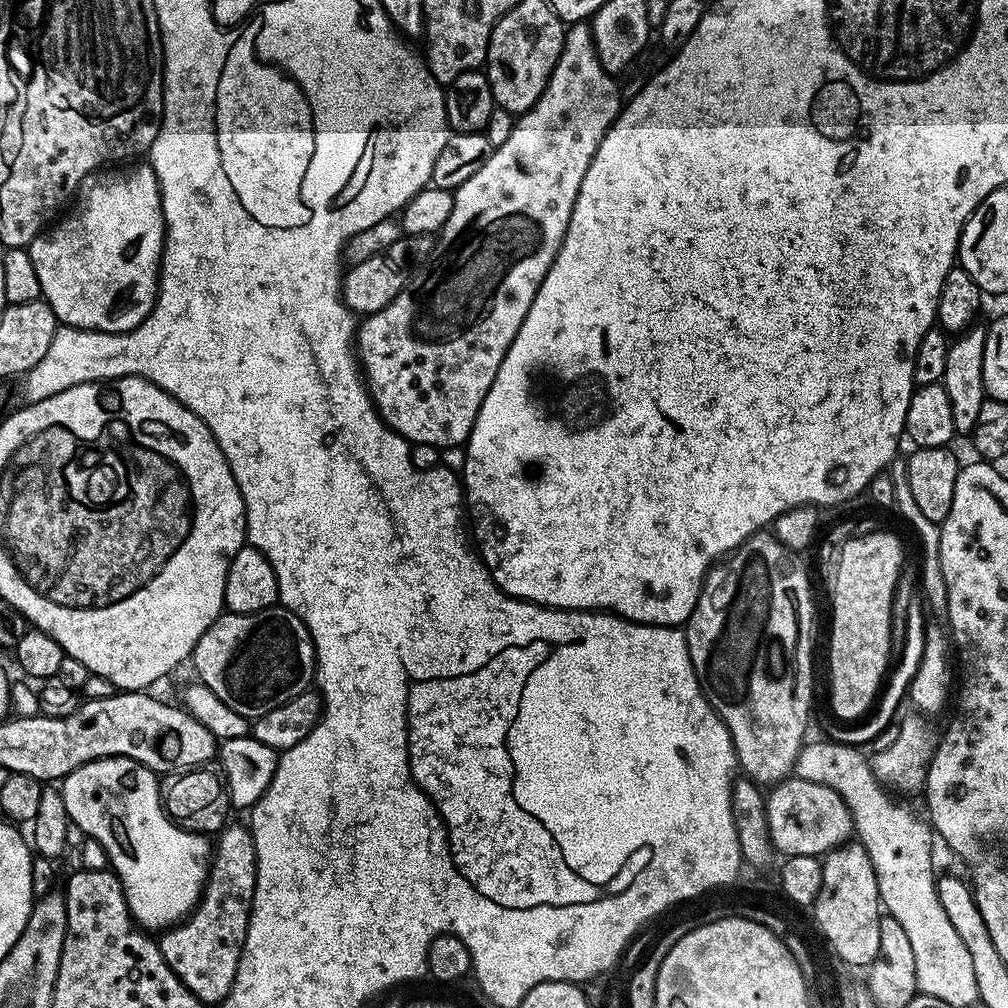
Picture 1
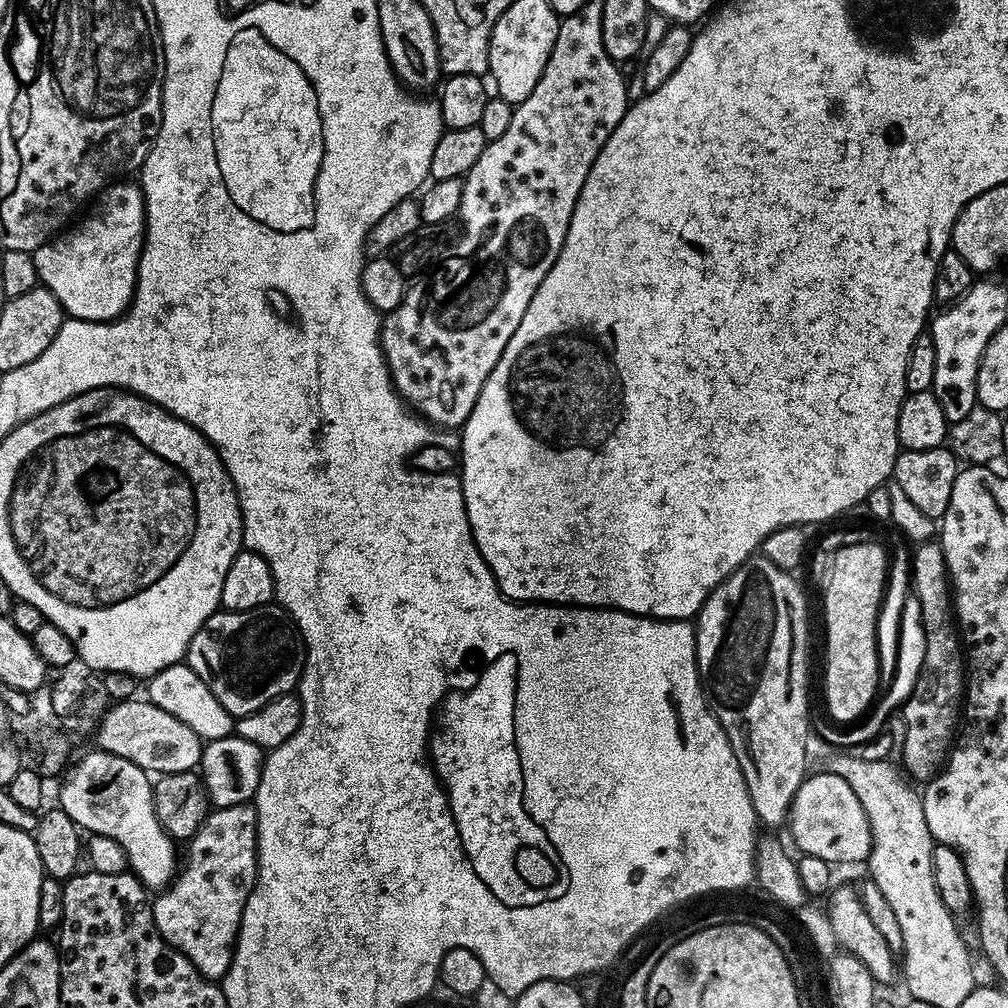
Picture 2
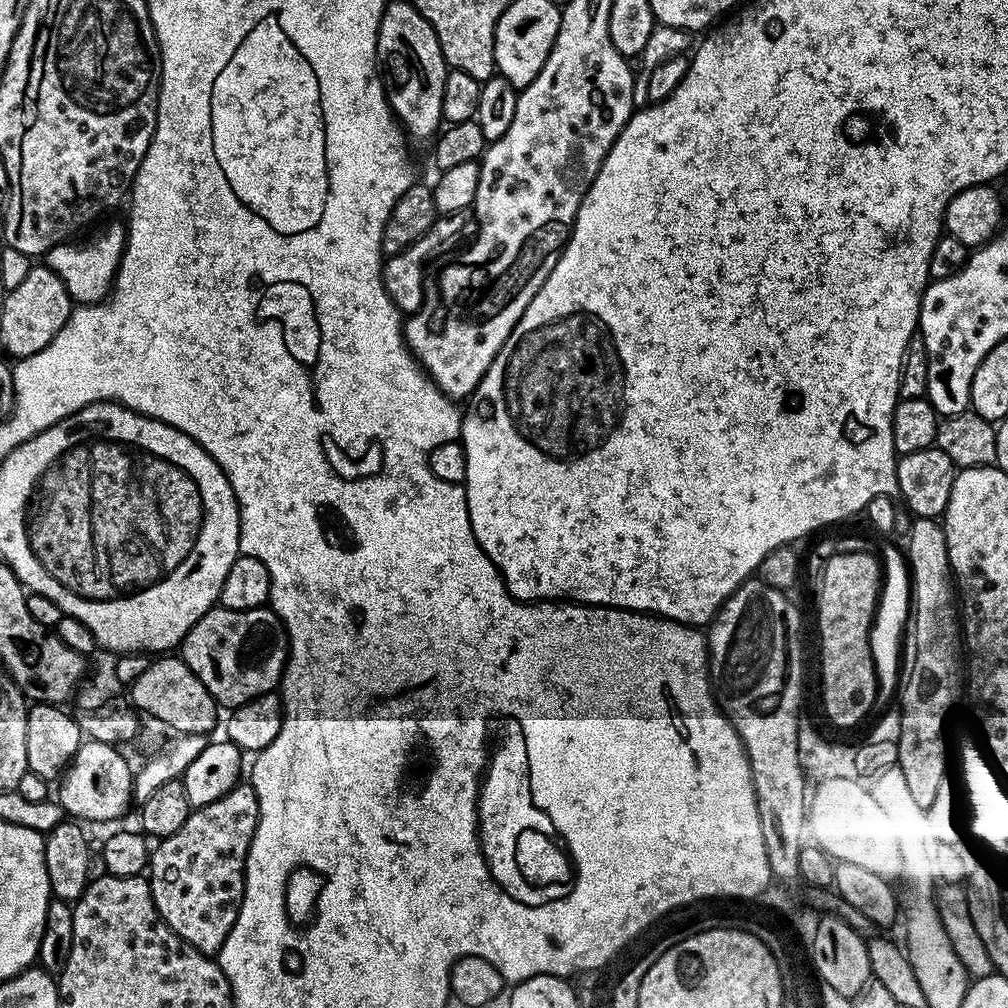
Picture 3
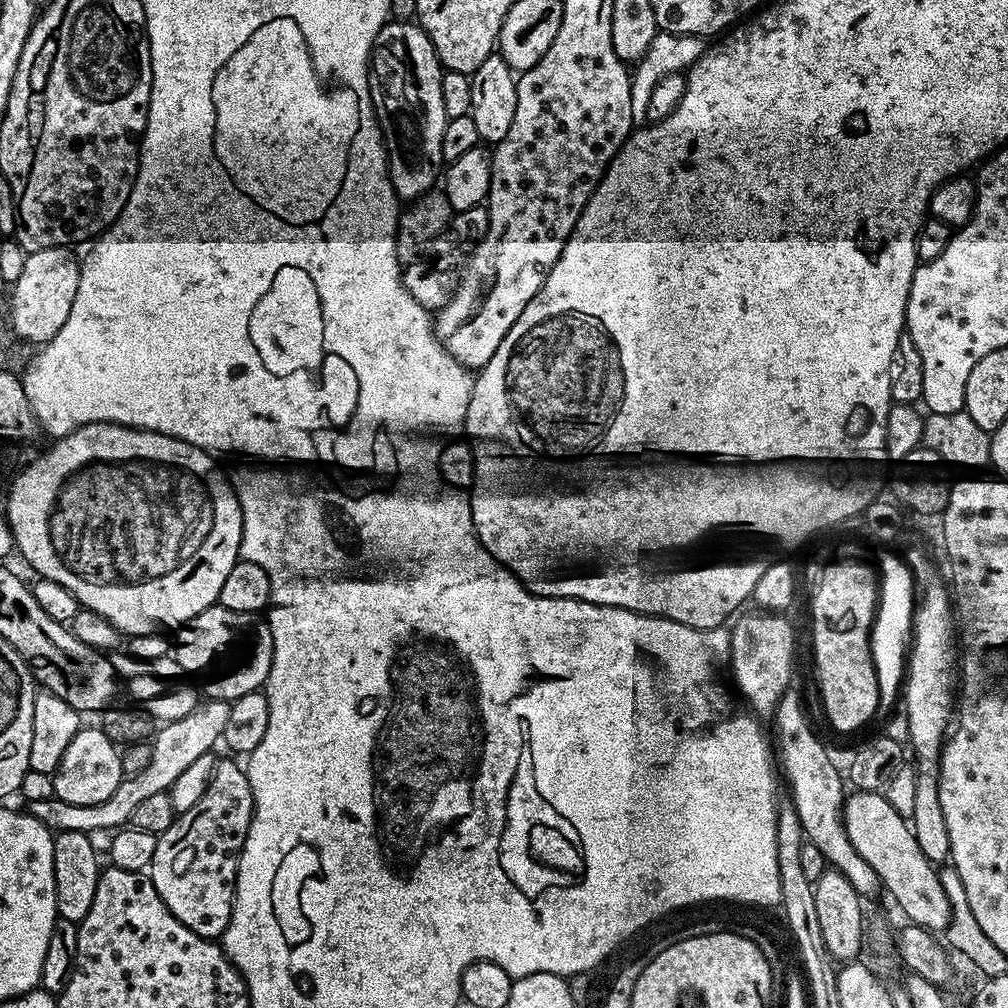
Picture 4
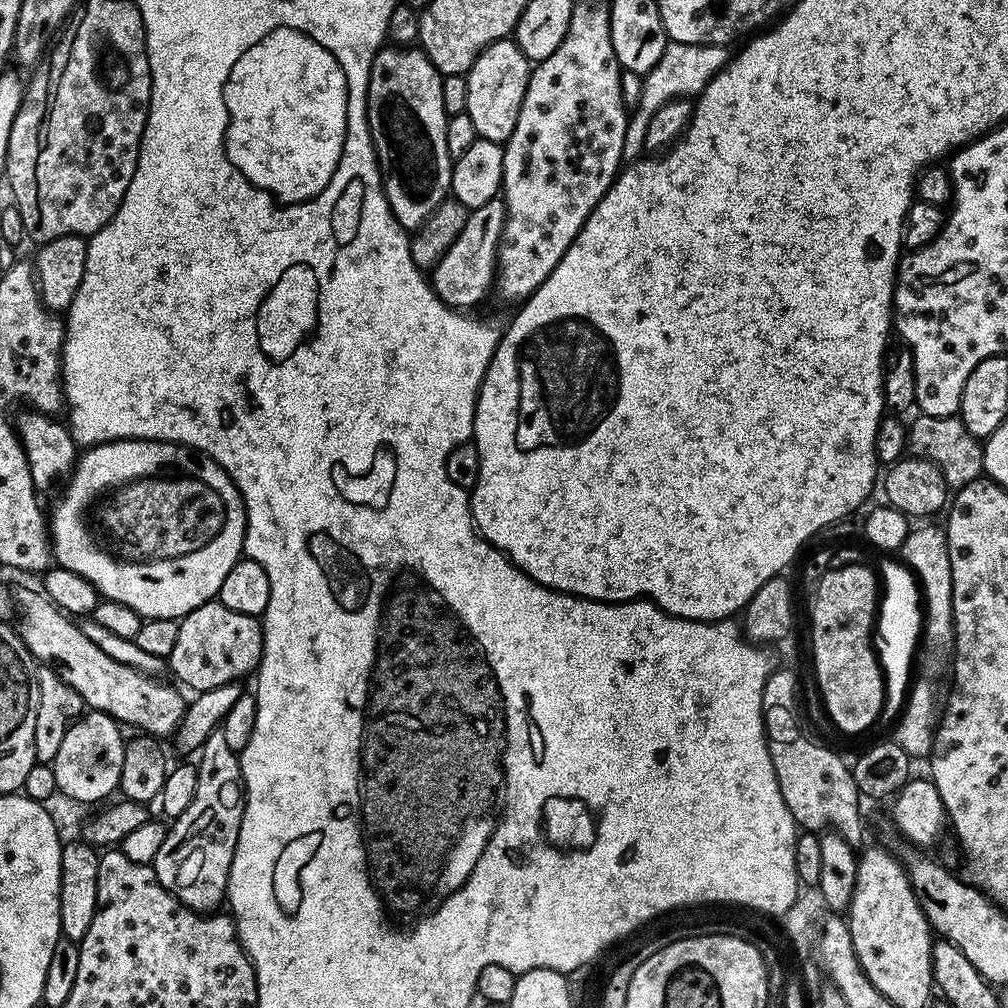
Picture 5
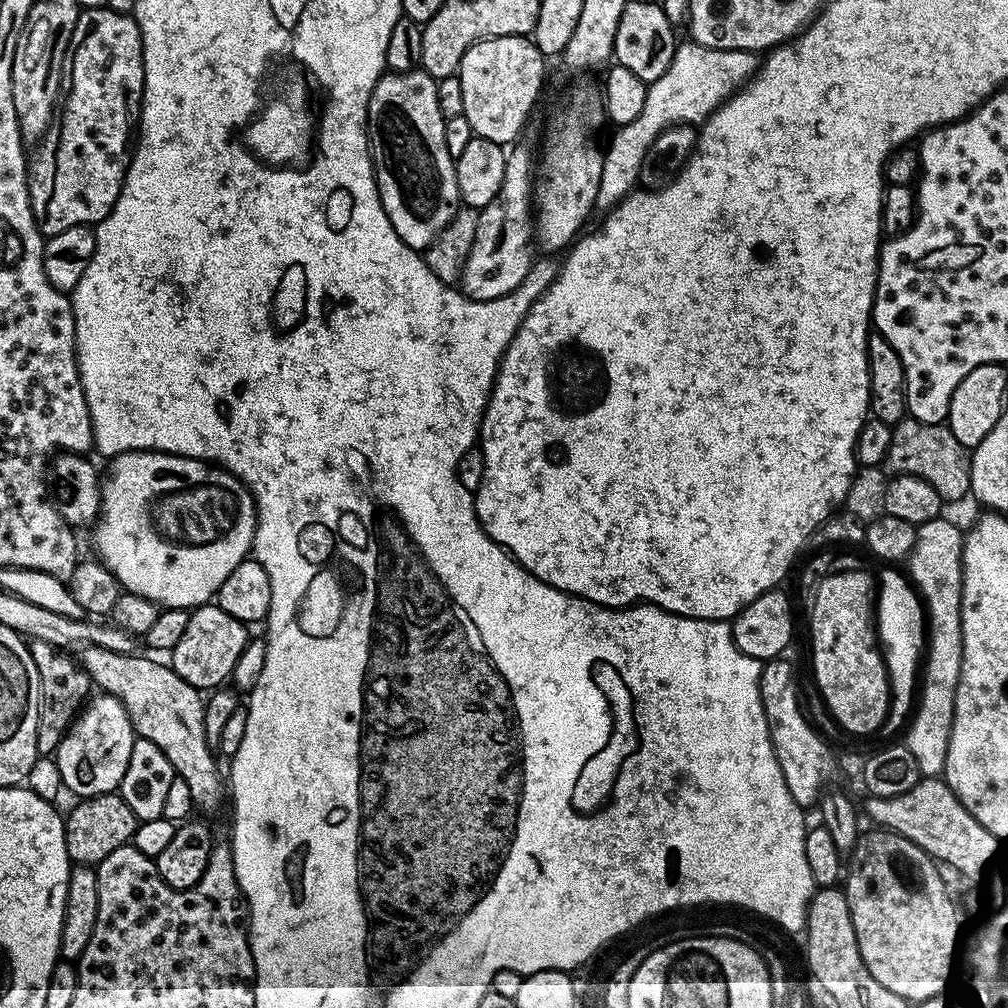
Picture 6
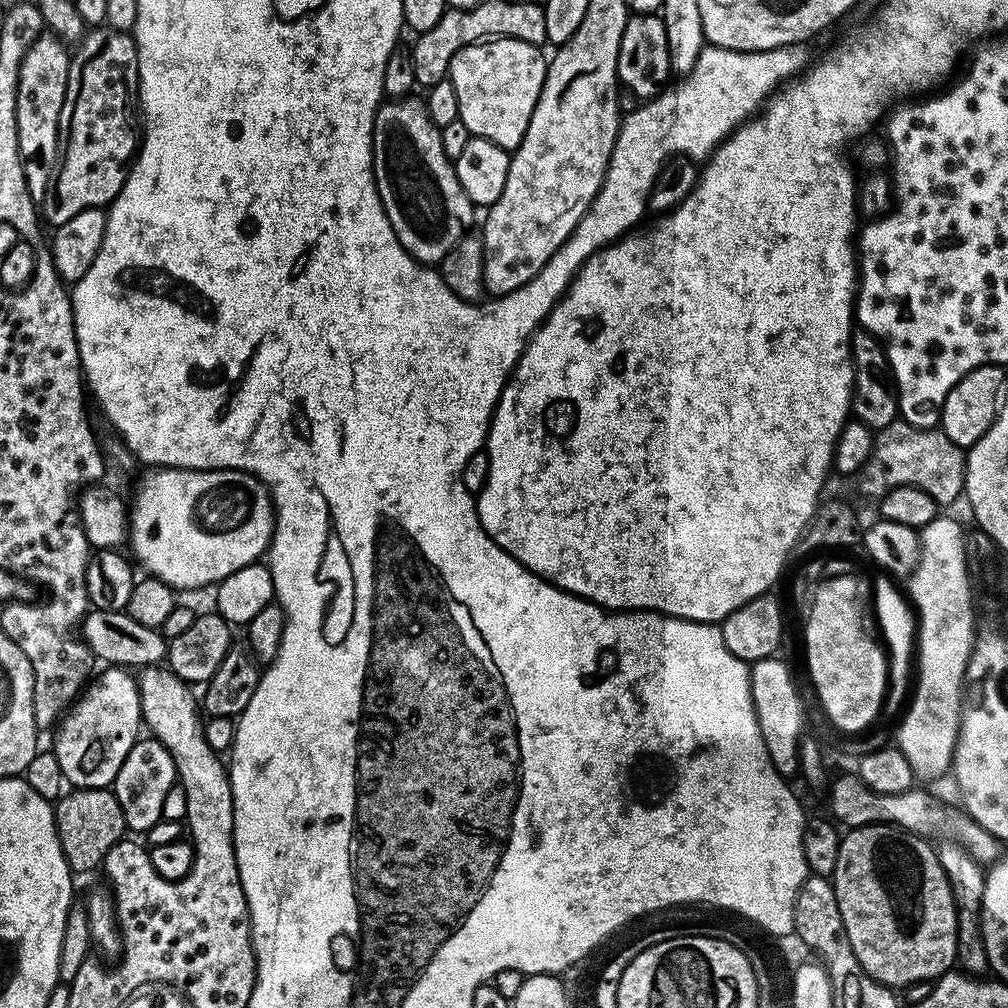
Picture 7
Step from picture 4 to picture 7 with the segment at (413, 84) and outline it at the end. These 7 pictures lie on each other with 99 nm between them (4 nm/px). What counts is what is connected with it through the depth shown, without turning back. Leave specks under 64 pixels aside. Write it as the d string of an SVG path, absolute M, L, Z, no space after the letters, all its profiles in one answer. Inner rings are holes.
M411 94L403 99L381 103L372 127L372 173L376 179L380 201L394 226L398 242L402 242L404 249L421 264L436 266L471 229L468 227L472 224L474 205L458 182L453 161L448 160L446 150L442 150L440 129L430 118L427 103L415 98Z

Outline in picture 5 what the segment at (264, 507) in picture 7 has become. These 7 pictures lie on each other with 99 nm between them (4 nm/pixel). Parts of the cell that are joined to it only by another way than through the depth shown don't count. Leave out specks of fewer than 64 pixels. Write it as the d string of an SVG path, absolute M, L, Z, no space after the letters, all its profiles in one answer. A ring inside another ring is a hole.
M111 440L105 444L91 445L85 452L88 453L85 456L83 453L77 459L76 470L63 489L64 497L57 502L56 509L50 512L50 539L55 563L66 570L72 570L74 574L82 574L82 578L93 584L103 599L128 606L145 621L179 621L189 616L198 606L215 601L219 597L226 574L230 574L244 551L244 531L248 519L244 499L236 489L235 482L204 453L196 451L195 448L187 448L185 444L172 444L168 440Z

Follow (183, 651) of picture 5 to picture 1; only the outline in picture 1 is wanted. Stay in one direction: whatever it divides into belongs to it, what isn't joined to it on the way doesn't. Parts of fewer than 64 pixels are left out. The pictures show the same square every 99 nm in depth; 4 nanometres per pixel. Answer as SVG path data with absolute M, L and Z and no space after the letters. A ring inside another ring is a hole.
M273 606L262 610L261 612L229 612L225 611L210 626L210 630L206 630L206 634L202 634L202 638L198 638L196 649L192 651L190 664L196 667L199 683L204 684L210 691L217 695L231 708L242 715L249 722L257 720L262 714L266 714L270 710L274 710L274 706L282 706L282 702L290 702L290 698L298 698L298 694L309 691L313 687L314 677L316 675L316 643L312 641L312 635L307 626L302 622L302 618L298 618L290 611L289 608L283 606Z

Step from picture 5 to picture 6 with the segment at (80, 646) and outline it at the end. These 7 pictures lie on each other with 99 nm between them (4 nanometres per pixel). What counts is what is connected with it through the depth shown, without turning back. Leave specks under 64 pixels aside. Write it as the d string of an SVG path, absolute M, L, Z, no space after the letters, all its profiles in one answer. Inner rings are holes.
M85 647L79 653L79 663L88 671L88 677L101 693L116 696L118 702L126 710L132 723L133 733L139 739L154 742L170 758L170 766L174 766L176 775L190 786L190 798L197 809L212 812L220 804L220 768L216 765L217 757L208 743L204 733L204 702L201 689L190 686L167 663L159 664L148 656L129 654L127 652L111 652L105 648Z

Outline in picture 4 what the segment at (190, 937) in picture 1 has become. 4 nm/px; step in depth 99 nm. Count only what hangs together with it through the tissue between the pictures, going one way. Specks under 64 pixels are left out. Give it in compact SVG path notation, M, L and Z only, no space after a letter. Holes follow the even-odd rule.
M220 758L216 761L216 773L206 786L202 798L198 798L198 802L194 802L190 810L179 813L170 830L159 833L150 869L152 885L154 890L158 890L162 902L166 902L170 914L174 914L174 918L178 918L182 926L194 930L194 934L220 938L228 929L232 917L232 904L236 900L236 875L240 864L240 851L244 849L246 834L252 824L255 809L256 803L247 771L241 765L239 768L232 760Z

